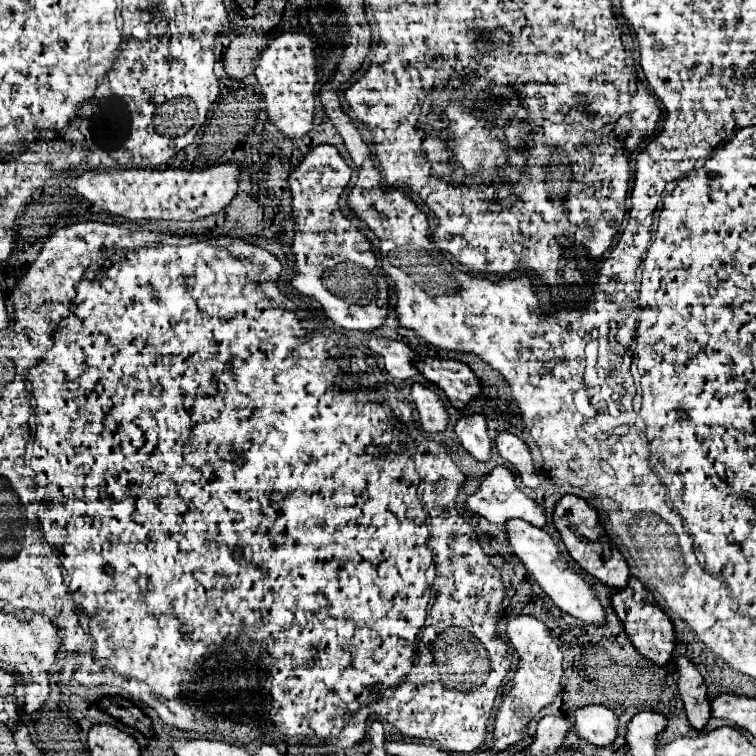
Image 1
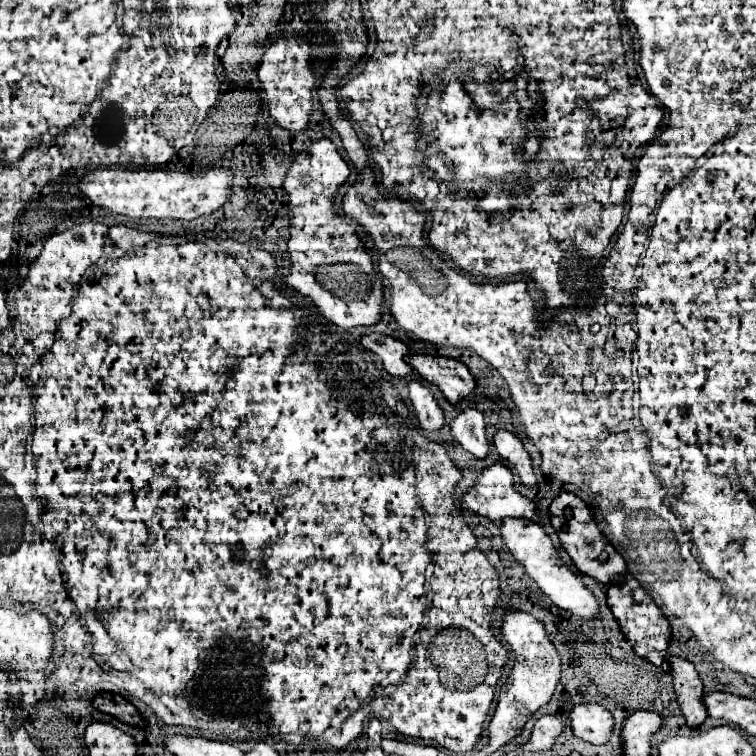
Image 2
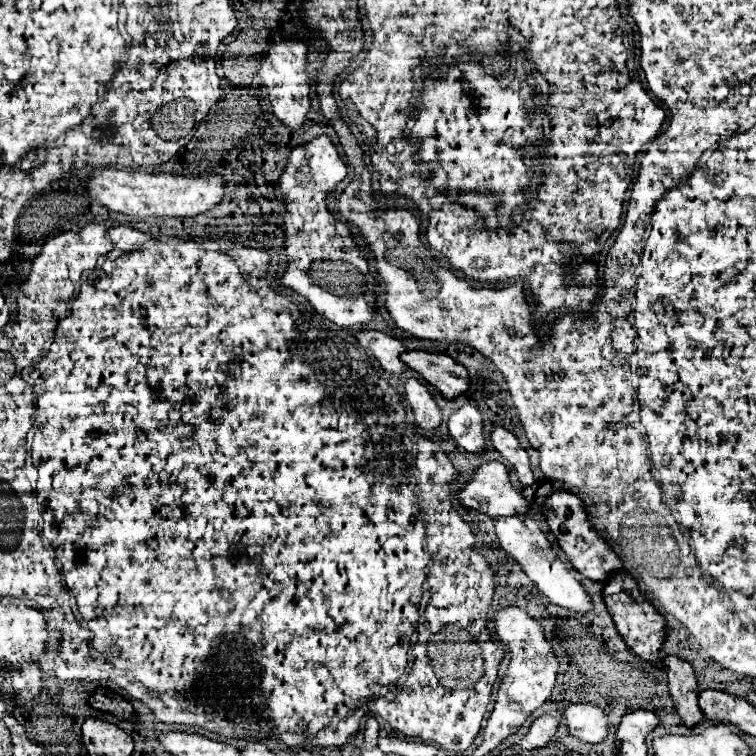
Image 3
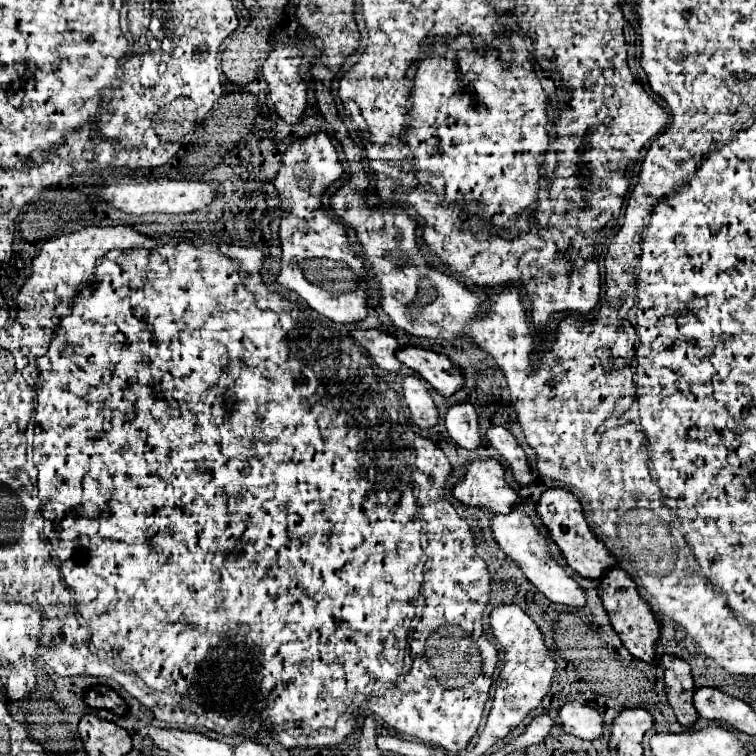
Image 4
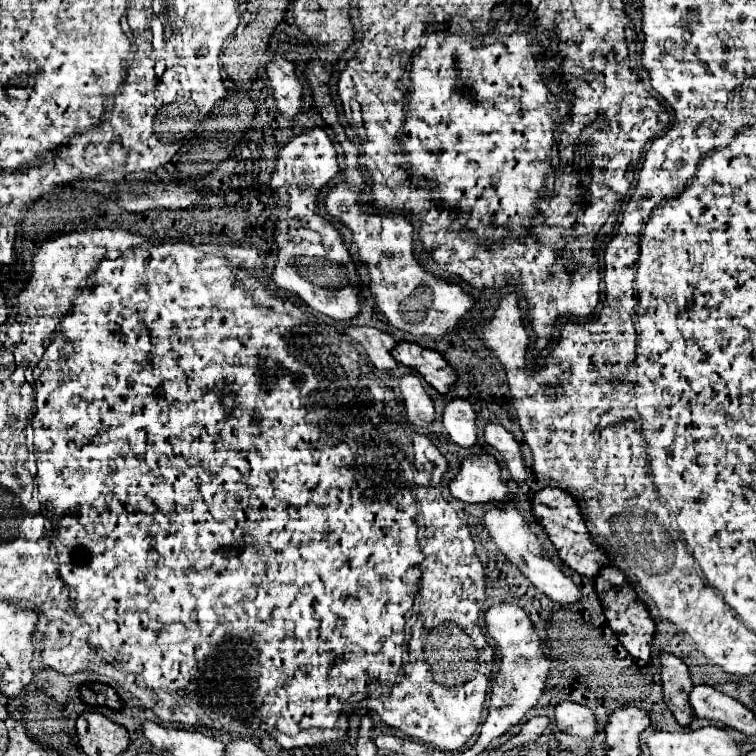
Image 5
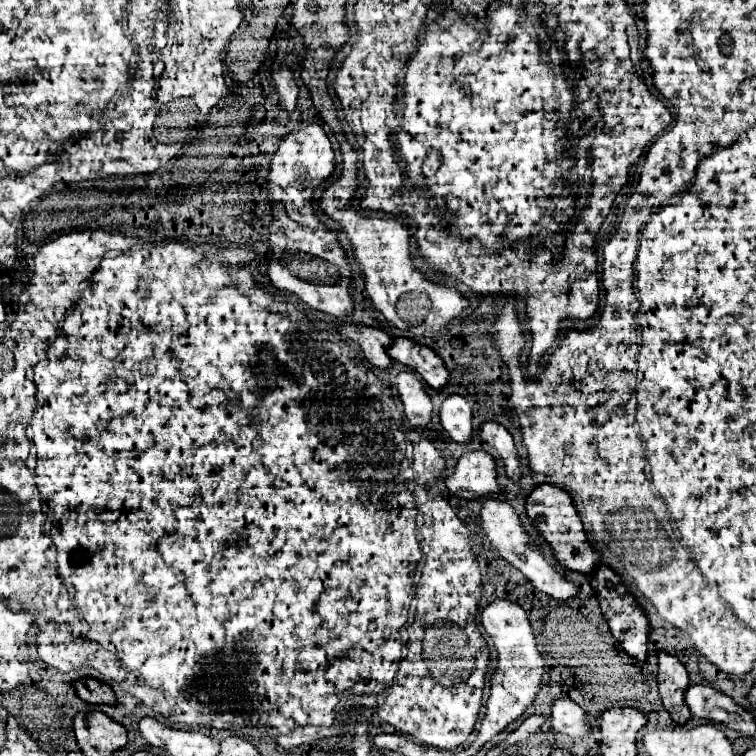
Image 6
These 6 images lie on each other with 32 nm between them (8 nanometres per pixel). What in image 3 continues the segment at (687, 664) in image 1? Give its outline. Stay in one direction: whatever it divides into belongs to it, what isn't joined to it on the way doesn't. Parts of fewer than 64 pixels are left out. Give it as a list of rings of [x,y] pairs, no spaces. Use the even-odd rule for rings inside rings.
[[[666,656],[664,666],[668,674],[668,688],[674,708],[682,718],[682,724],[692,728],[704,718],[696,704],[696,692],[700,692],[700,686],[694,678],[694,670],[686,660],[680,660],[676,656]]]

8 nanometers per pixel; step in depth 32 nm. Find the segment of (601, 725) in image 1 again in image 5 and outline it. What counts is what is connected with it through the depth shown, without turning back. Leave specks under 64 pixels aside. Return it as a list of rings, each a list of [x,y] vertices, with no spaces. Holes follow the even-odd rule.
[[[564,700],[554,706],[554,716],[556,716],[556,728],[564,734],[580,736],[580,738],[592,738],[598,732],[596,718],[592,710],[586,706],[580,706],[576,702]]]

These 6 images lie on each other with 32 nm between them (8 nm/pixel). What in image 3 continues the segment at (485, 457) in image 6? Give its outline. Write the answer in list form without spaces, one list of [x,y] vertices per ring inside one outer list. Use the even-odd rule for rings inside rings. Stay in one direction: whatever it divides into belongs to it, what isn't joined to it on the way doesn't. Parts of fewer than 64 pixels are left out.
[[[498,460],[476,466],[470,480],[456,492],[456,496],[462,506],[474,508],[492,518],[528,510],[526,498],[512,488],[508,470]]]

